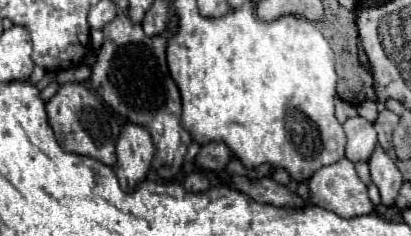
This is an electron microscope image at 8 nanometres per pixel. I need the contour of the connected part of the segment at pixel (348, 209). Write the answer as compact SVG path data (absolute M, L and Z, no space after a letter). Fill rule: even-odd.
M346 157L318 169L308 181L308 187L314 205L326 207L340 217L350 219L354 215L368 215L374 209L366 185L360 181L354 163Z

